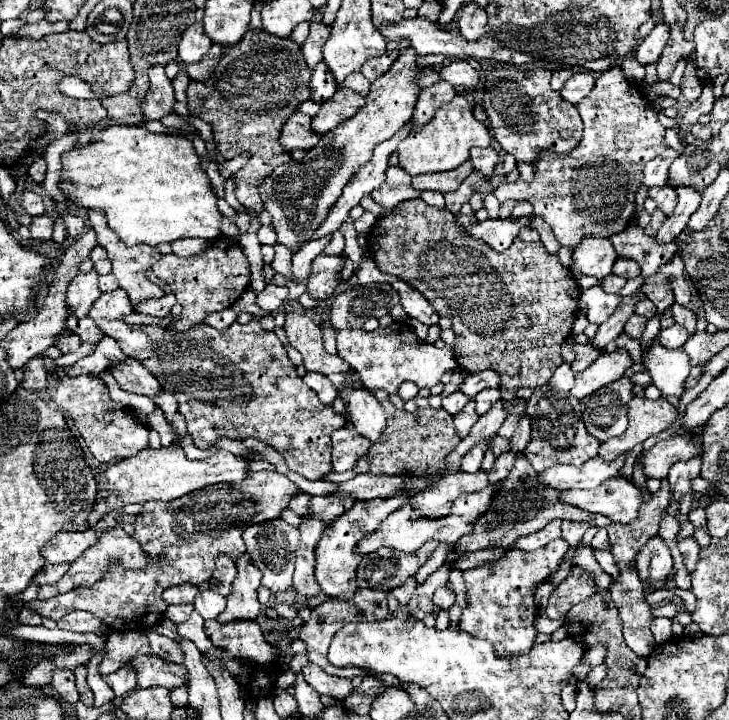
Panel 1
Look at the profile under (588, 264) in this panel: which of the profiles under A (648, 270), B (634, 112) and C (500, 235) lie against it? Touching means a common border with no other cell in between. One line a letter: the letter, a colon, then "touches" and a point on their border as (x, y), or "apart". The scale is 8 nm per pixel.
A: touches (614, 247)
B: touches (590, 235)
C: apart

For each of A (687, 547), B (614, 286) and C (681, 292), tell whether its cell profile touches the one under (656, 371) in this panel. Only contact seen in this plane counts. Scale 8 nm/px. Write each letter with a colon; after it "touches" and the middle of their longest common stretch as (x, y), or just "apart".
A: apart
B: apart
C: apart

